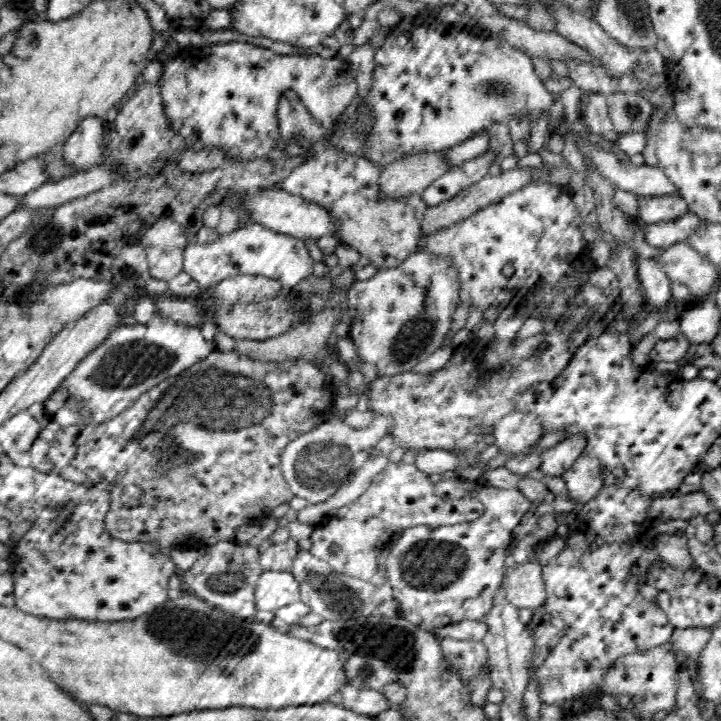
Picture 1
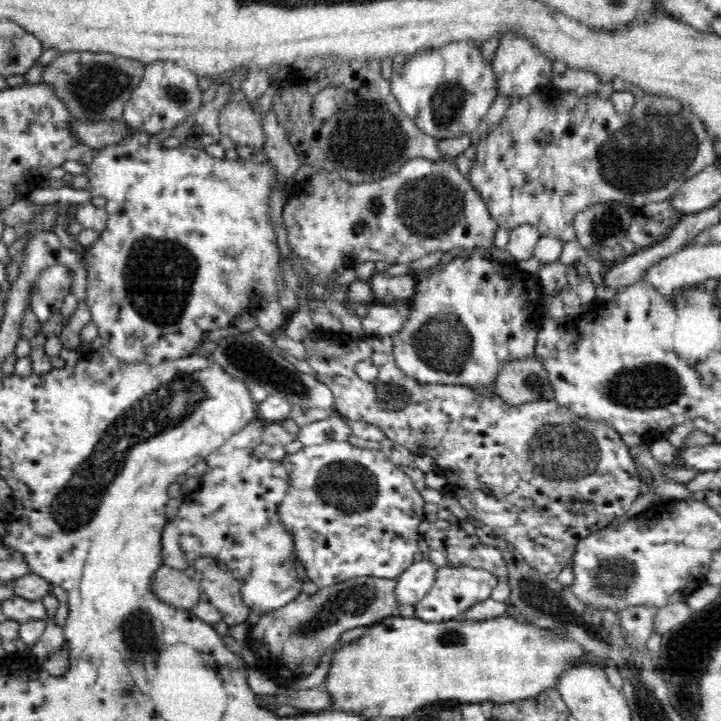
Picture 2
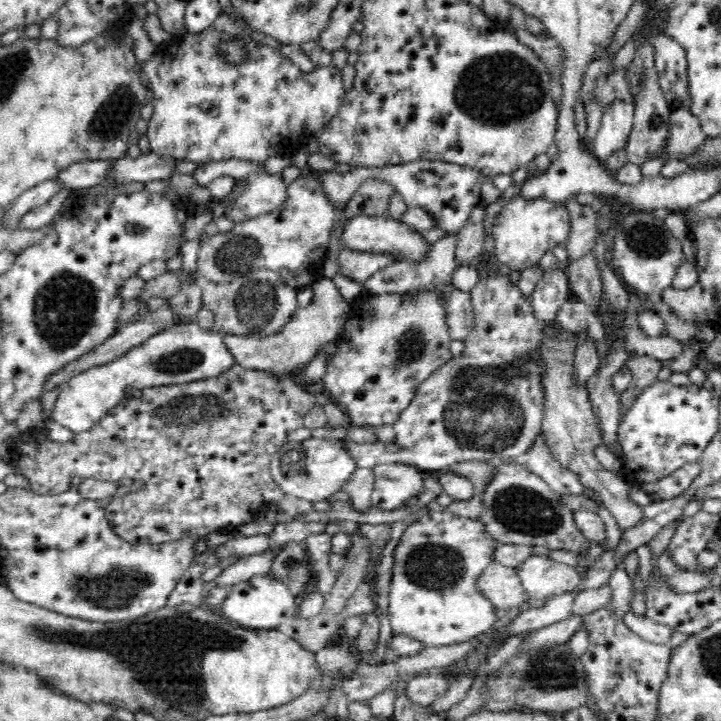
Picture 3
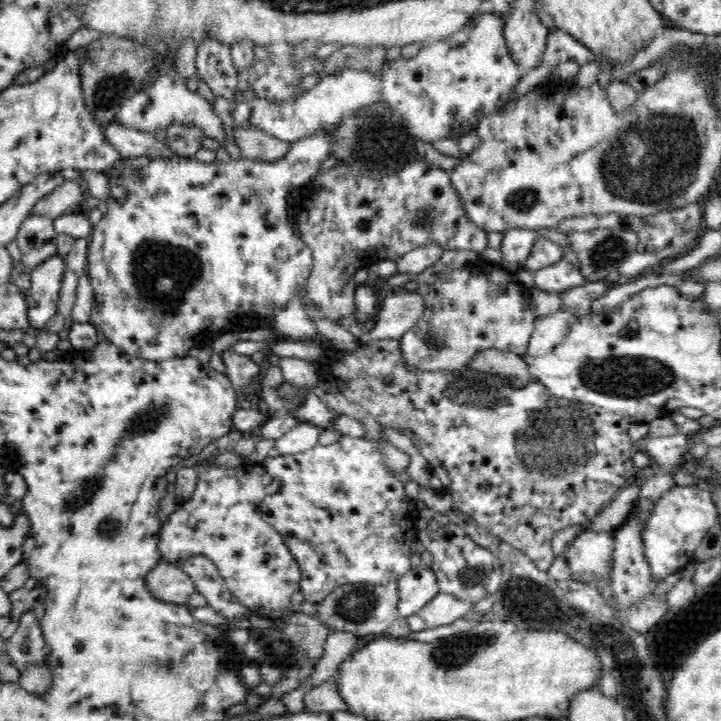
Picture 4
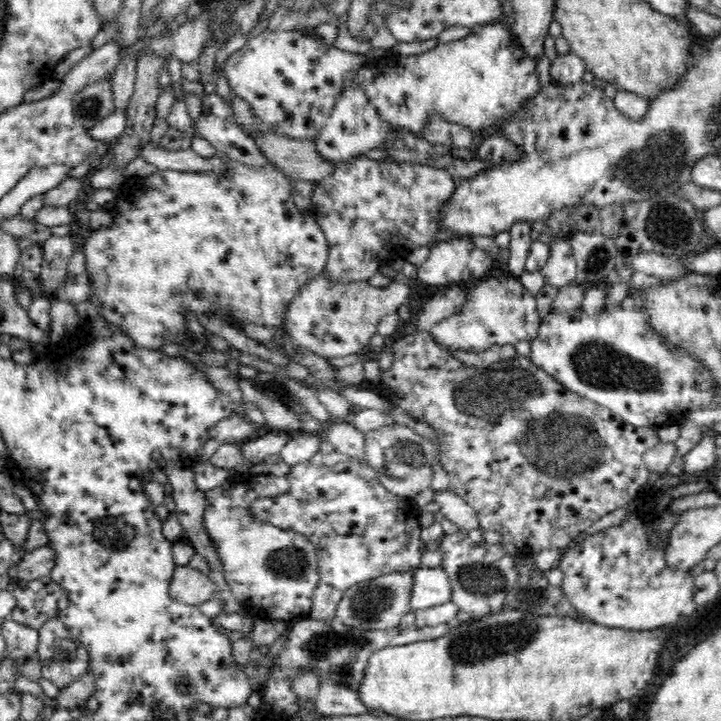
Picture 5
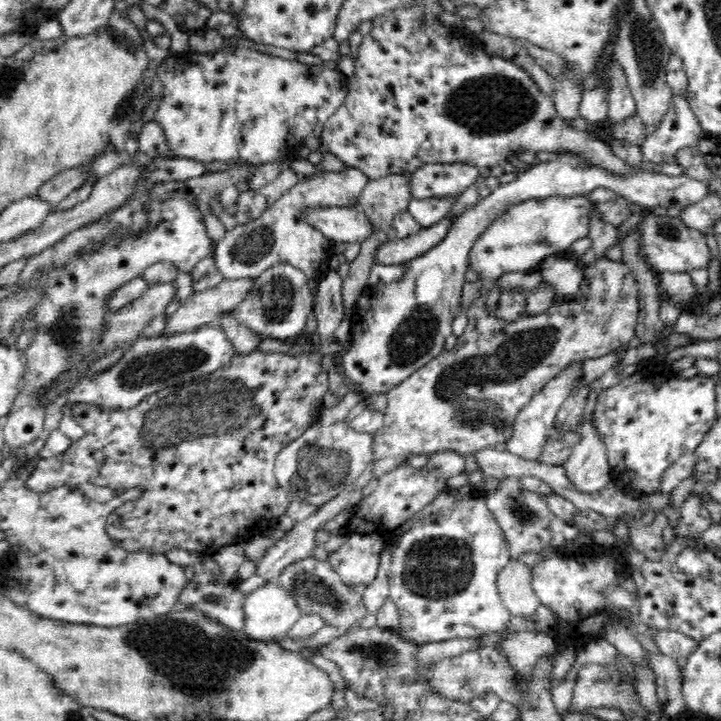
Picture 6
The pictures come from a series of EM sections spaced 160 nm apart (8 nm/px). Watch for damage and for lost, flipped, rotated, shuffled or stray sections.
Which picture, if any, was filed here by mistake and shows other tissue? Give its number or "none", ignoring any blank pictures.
none

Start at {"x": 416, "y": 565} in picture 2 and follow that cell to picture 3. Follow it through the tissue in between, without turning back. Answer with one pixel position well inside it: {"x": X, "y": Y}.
{"x": 264, "y": 602}

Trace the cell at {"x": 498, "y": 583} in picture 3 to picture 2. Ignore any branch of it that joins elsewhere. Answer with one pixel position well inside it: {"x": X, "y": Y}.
{"x": 174, "y": 588}

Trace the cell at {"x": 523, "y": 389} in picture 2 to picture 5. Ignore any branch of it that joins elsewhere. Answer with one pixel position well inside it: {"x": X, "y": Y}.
{"x": 482, "y": 359}

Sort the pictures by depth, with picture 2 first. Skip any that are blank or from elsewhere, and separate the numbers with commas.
2, 4, 5, 1, 6, 3

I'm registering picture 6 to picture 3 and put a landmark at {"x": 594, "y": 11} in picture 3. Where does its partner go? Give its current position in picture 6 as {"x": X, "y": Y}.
{"x": 596, "y": 20}

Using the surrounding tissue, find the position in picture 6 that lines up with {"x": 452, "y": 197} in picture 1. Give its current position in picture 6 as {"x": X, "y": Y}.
{"x": 444, "y": 203}

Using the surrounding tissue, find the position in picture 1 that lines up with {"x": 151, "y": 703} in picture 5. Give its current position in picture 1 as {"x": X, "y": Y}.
{"x": 574, "y": 705}

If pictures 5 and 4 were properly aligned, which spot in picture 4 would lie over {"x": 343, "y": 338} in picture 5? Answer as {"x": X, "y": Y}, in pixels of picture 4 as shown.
{"x": 325, "y": 339}

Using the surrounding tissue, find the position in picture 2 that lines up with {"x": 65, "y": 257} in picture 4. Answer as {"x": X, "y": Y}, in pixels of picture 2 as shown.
{"x": 69, "y": 255}

